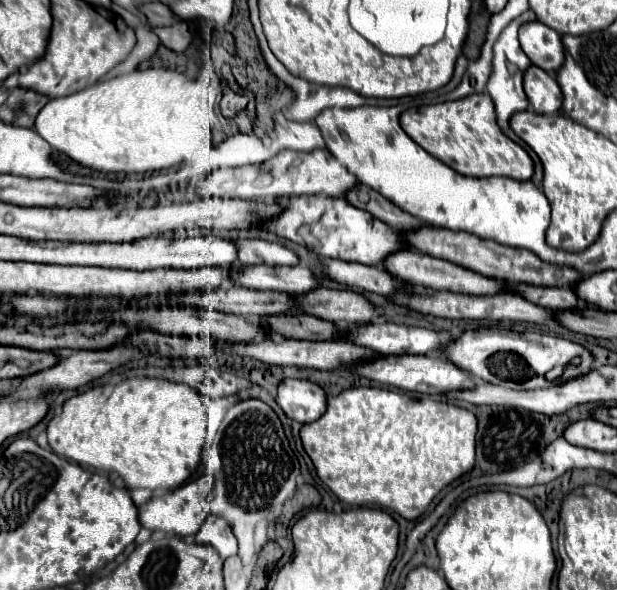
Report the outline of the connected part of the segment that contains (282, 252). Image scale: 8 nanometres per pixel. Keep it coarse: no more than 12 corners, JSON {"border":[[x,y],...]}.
{"border":[[241,239],[241,265],[297,265],[285,245]]}

